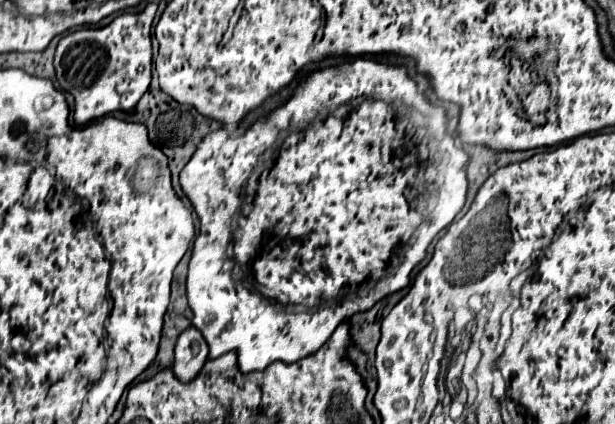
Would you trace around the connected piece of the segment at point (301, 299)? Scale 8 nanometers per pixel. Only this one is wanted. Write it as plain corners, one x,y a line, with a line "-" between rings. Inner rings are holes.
356,58
352,64
344,64
344,66
336,66
336,68
326,68
326,70
318,70
318,72
308,74
302,80
300,88
296,90
296,94
284,106
276,108
268,118
262,118
260,122
256,122
242,136
236,136
236,138
228,136
226,138
226,132
212,132
212,134
208,134
198,144
198,150
194,152
192,160
180,172
180,186
182,186
184,194
190,198
190,202
194,204
194,210
196,210
196,214
200,218
200,234
194,240
194,252
192,252
192,260
190,260
190,266
188,266
186,294
188,294
188,304
192,308
192,314
194,314
192,324
204,334
204,338
206,338
206,342
210,346
210,354
208,356
210,358
218,358
218,356
222,356
222,354
226,354
230,350
236,350
238,352
238,368
244,374
254,372
254,370
264,370
268,364
272,364
276,360
296,362
296,360
300,360
304,356
316,352
332,336
334,328
344,318
350,318
352,314
356,314
360,310
368,310
380,298
384,298
384,296
388,296
388,294
408,286
410,284
410,272
424,258
426,246
432,242
432,238
442,228
446,228
454,220
454,216
464,206
466,190
468,190
468,182
466,182
466,174
464,174
464,166
466,164
468,164
466,152
458,150
454,146
454,140
446,134
444,110
436,108
436,106
430,108
430,104
422,98
422,94
418,92
416,84
408,78
408,74
406,74
406,70
402,66
378,64
378,62
372,62
372,60
366,60
366,58
-
312,142
318,142
318,148
316,148
318,152
312,150
-
264,152
266,152
266,158
268,158
268,162
266,162
268,168
266,168
264,178
262,178
262,154
-
236,212
238,212
238,226
234,230
-
256,238
260,240
260,244
256,244
256,246
252,246
252,250
248,250
250,258
242,258
242,260
236,258
236,252
240,252
240,248
244,244
248,246
248,240
256,240
-
234,260
236,260
236,264
238,262
248,262
248,264
242,264
242,266
248,266
244,270
250,272
250,278
256,284
260,294
252,294
242,281
234,280
234,274
232,274
-
358,286
362,286
362,292
358,296
352,296
352,292
356,292
-
290,304
304,304
304,306
308,306
312,310
310,312
300,312
299,314
296,308
288,308

